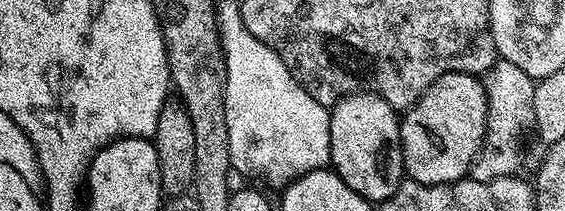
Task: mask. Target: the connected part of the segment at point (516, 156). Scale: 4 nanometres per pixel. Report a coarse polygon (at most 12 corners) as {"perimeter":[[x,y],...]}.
{"perimeter":[[498,58],[483,76],[485,137],[468,178],[516,172],[535,81]]}

